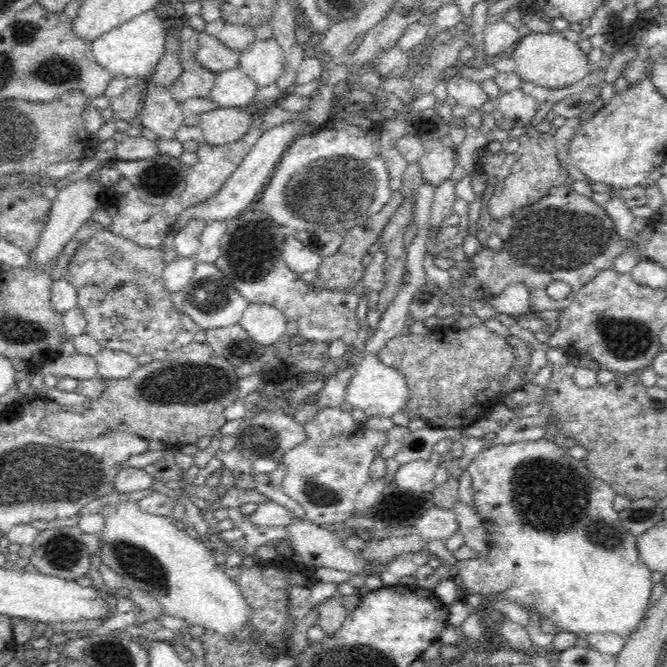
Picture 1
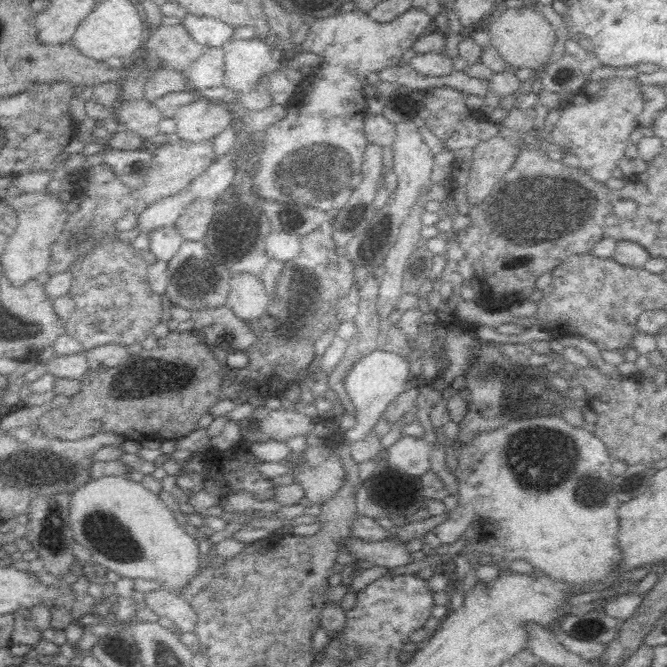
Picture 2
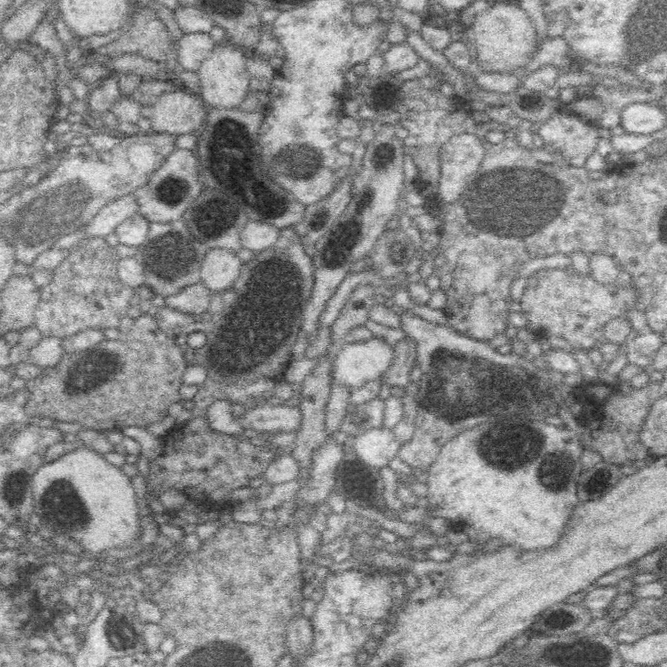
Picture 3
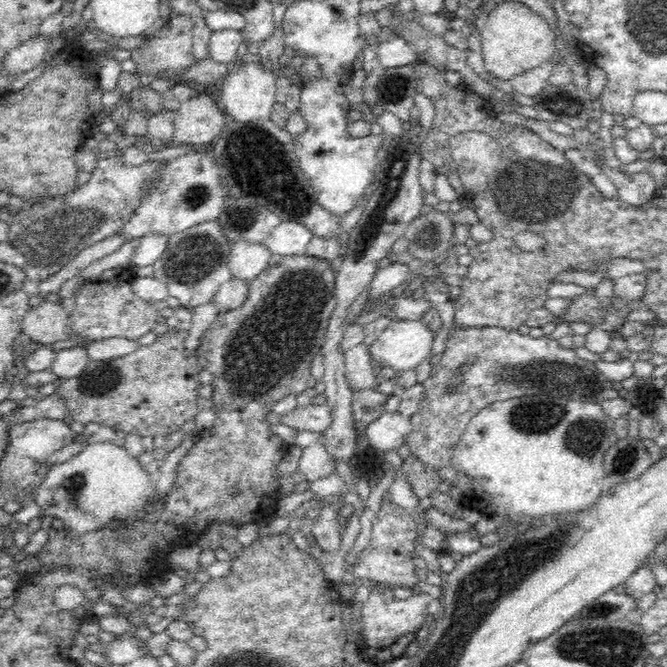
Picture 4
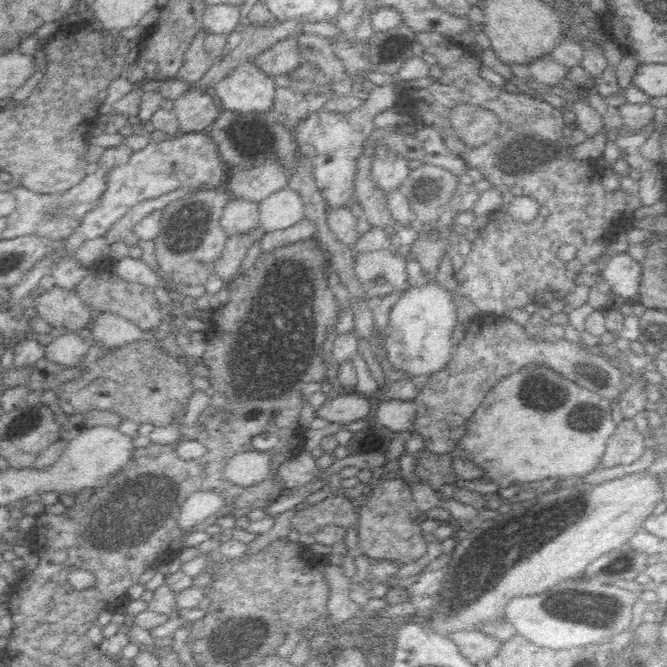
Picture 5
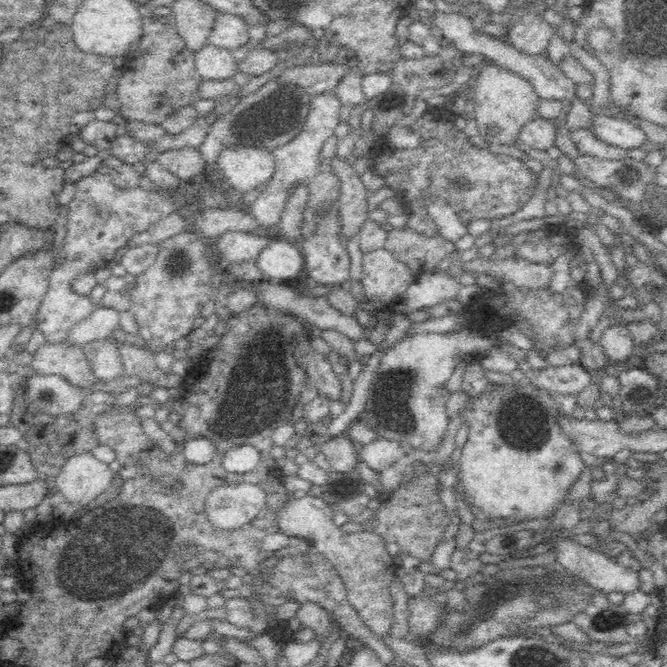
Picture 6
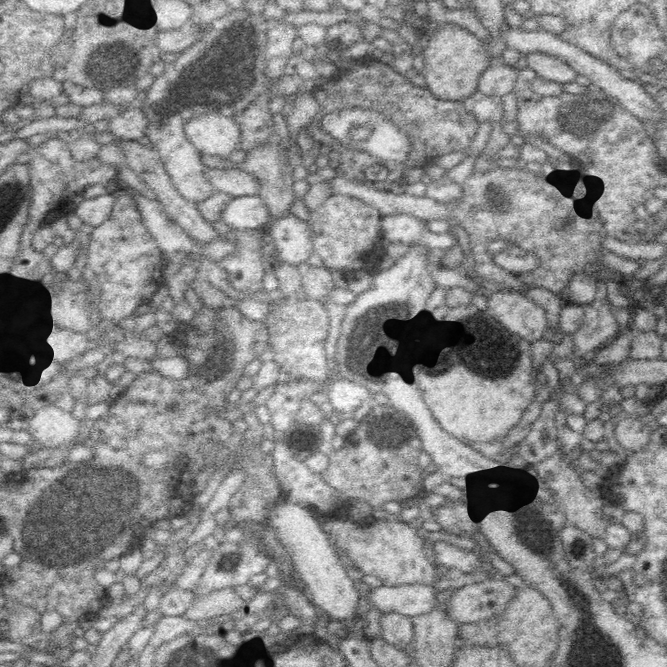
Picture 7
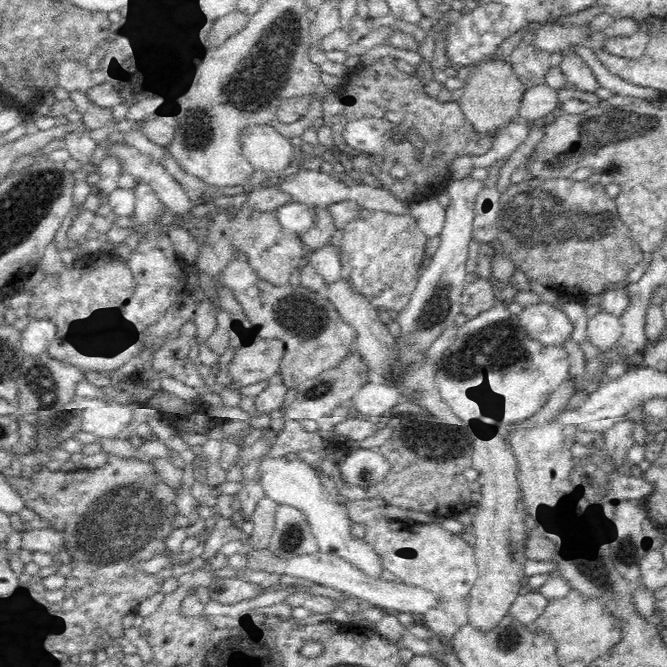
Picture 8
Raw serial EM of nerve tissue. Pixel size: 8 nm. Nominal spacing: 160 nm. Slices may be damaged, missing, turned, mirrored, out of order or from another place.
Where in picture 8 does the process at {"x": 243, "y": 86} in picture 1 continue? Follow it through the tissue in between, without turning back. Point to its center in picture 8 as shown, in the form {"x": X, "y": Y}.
{"x": 217, "y": 1}

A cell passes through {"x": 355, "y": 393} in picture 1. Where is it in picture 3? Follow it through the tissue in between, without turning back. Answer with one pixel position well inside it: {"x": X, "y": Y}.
{"x": 360, "y": 364}

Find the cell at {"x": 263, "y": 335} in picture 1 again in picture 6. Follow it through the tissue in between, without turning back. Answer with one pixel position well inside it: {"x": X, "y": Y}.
{"x": 235, "y": 247}

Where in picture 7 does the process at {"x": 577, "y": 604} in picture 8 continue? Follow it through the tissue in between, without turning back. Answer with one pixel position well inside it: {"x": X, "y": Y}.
{"x": 529, "y": 633}

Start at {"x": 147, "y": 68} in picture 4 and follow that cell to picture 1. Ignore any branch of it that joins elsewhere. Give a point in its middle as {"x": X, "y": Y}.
{"x": 212, "y": 55}

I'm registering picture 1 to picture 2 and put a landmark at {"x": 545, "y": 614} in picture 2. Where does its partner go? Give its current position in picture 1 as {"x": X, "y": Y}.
{"x": 543, "y": 636}

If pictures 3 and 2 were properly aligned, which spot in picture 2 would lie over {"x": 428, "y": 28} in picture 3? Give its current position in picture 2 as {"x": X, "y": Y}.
{"x": 444, "y": 29}

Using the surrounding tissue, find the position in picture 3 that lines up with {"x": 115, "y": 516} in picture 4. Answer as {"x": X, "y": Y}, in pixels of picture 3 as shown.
{"x": 93, "y": 505}

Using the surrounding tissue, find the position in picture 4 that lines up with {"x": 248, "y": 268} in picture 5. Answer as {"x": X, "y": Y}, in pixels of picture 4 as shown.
{"x": 251, "y": 285}

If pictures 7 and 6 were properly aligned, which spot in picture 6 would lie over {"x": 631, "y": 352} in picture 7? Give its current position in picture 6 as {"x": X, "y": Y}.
{"x": 664, "y": 413}

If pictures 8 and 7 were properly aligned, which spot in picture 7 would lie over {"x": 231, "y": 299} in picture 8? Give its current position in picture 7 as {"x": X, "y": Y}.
{"x": 198, "y": 291}

